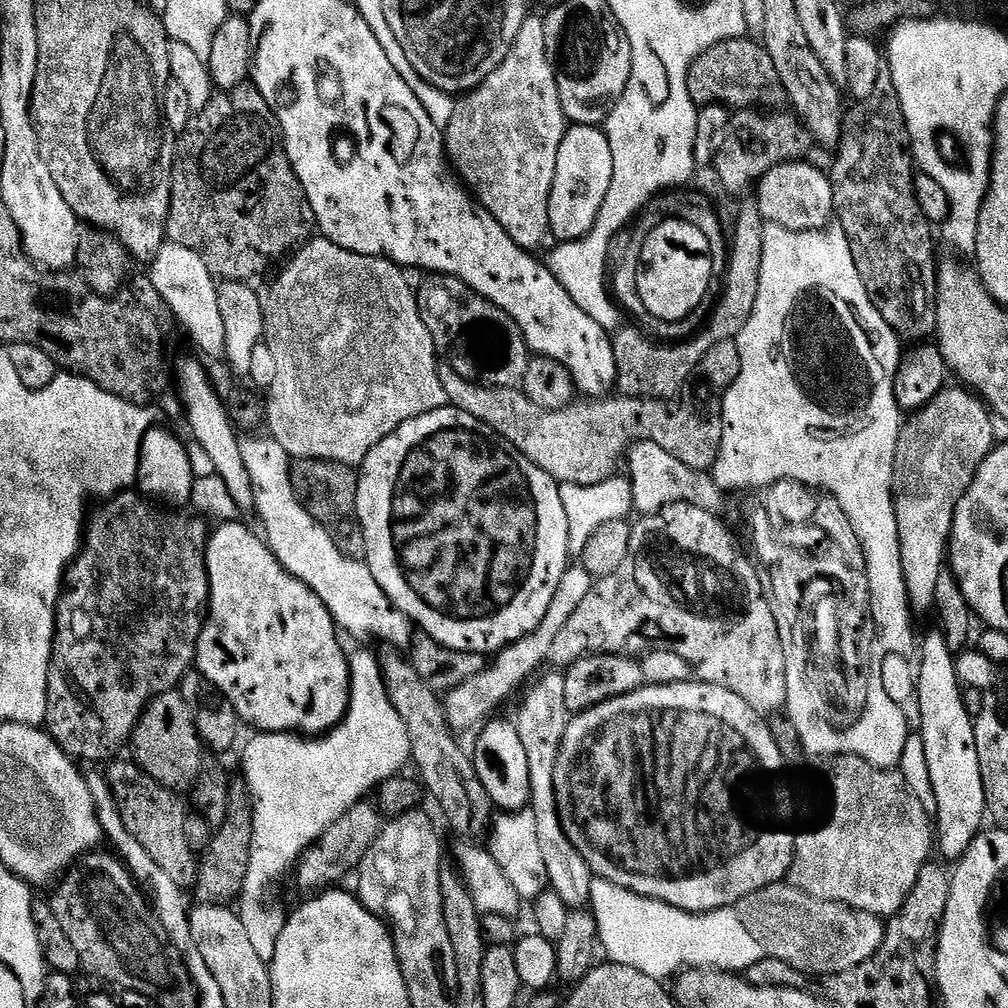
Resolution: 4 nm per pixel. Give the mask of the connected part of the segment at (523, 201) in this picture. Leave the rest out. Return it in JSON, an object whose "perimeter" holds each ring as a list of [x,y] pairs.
{"perimeter":[[[530,14],[522,22],[522,30],[518,30],[518,38],[514,38],[514,46],[510,46],[510,54],[506,54],[498,70],[456,100],[454,118],[450,118],[450,126],[444,132],[444,146],[451,167],[519,248],[536,250],[544,239],[549,239],[550,194],[558,170],[558,146],[562,146],[565,131],[562,98],[546,50],[544,16]]]}

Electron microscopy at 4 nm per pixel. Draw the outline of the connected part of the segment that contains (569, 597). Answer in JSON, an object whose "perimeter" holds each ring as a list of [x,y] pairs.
{"perimeter":[[[568,567],[566,574],[562,574],[562,582],[558,582],[558,594],[554,594],[554,602],[550,602],[550,610],[546,610],[546,618],[538,622],[536,629],[523,636],[518,642],[507,644],[503,650],[491,657],[490,663],[484,667],[482,674],[474,674],[474,678],[466,678],[462,686],[450,690],[443,697],[444,713],[448,725],[452,728],[452,735],[464,745],[465,749],[475,749],[476,740],[482,734],[485,724],[499,713],[496,711],[516,691],[519,693],[545,667],[550,646],[554,646],[554,637],[560,633],[562,626],[566,626],[567,620],[574,615],[574,610],[578,610],[578,606],[585,601],[586,594],[590,594],[593,583],[594,577],[585,568]]]}

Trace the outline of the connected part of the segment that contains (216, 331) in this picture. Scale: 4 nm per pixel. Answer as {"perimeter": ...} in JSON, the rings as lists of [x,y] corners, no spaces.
{"perimeter":[[[168,242],[156,255],[156,259],[151,261],[150,268],[154,290],[158,290],[158,294],[166,302],[175,323],[179,327],[181,324],[188,331],[197,350],[208,356],[223,357],[226,350],[226,322],[222,322],[222,309],[218,307],[218,281],[206,262],[202,262],[202,258],[194,250]]]}

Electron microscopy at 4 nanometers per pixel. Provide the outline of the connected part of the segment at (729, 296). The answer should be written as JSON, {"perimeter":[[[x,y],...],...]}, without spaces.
{"perimeter":[[[748,202],[741,206],[736,216],[736,225],[730,228],[730,251],[727,255],[726,275],[722,280],[723,292],[706,323],[691,338],[679,342],[657,342],[636,326],[616,329],[612,336],[612,349],[619,395],[640,396],[643,400],[671,400],[683,393],[698,362],[706,358],[710,349],[718,346],[718,342],[735,340],[739,336],[742,326],[750,322],[750,314],[754,314],[754,302],[758,302],[765,223],[756,203]]]}

